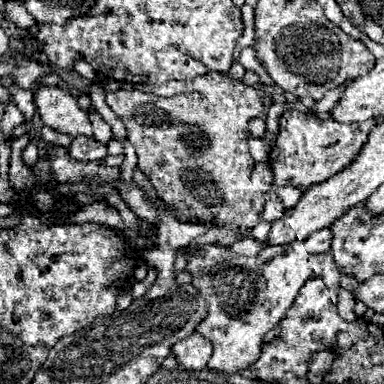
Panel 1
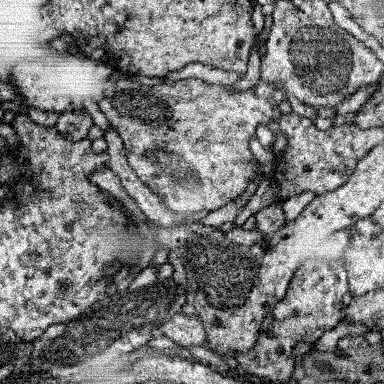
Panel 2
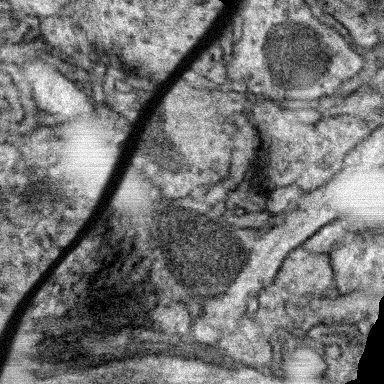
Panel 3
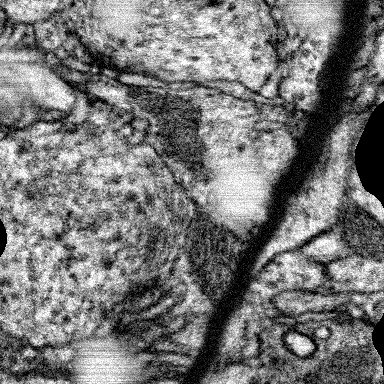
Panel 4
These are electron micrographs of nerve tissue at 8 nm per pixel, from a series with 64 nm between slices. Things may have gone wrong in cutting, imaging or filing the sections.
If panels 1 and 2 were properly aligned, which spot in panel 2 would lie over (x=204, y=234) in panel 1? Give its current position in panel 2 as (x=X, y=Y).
(x=192, y=223)

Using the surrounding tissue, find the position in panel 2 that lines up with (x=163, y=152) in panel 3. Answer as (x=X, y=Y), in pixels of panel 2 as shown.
(x=173, y=163)

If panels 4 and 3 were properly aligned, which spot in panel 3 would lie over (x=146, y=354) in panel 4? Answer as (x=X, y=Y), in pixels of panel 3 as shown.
(x=129, y=330)

